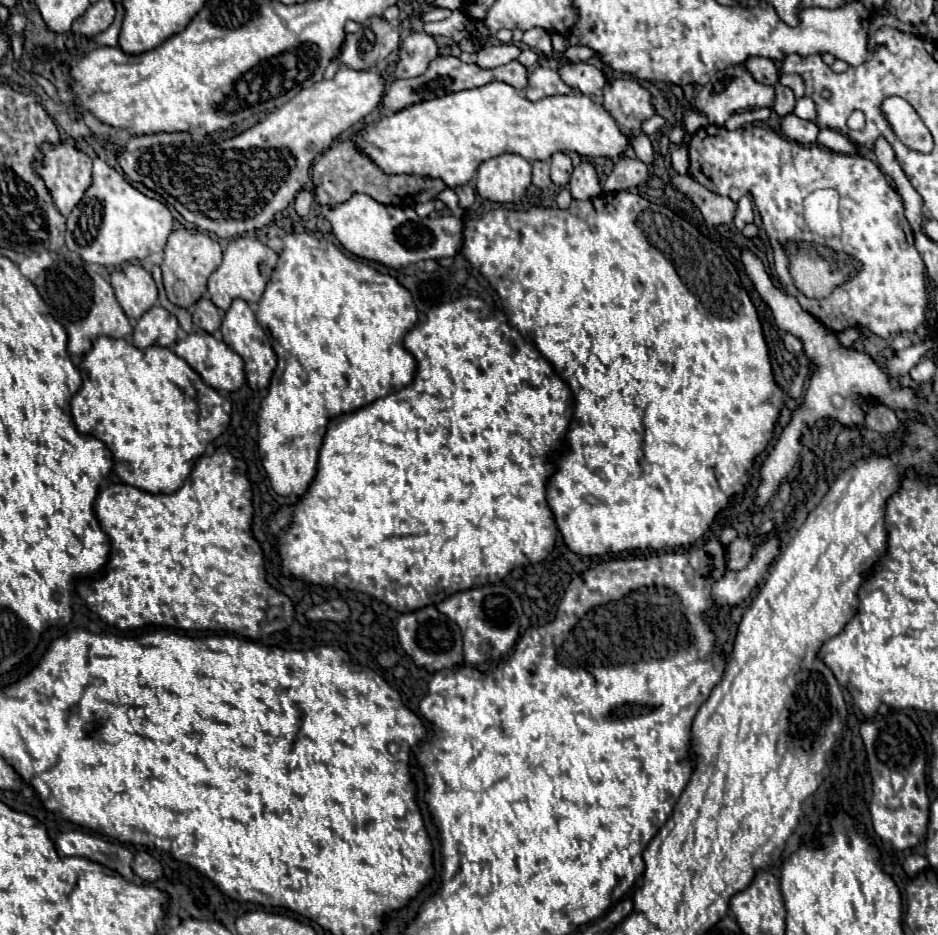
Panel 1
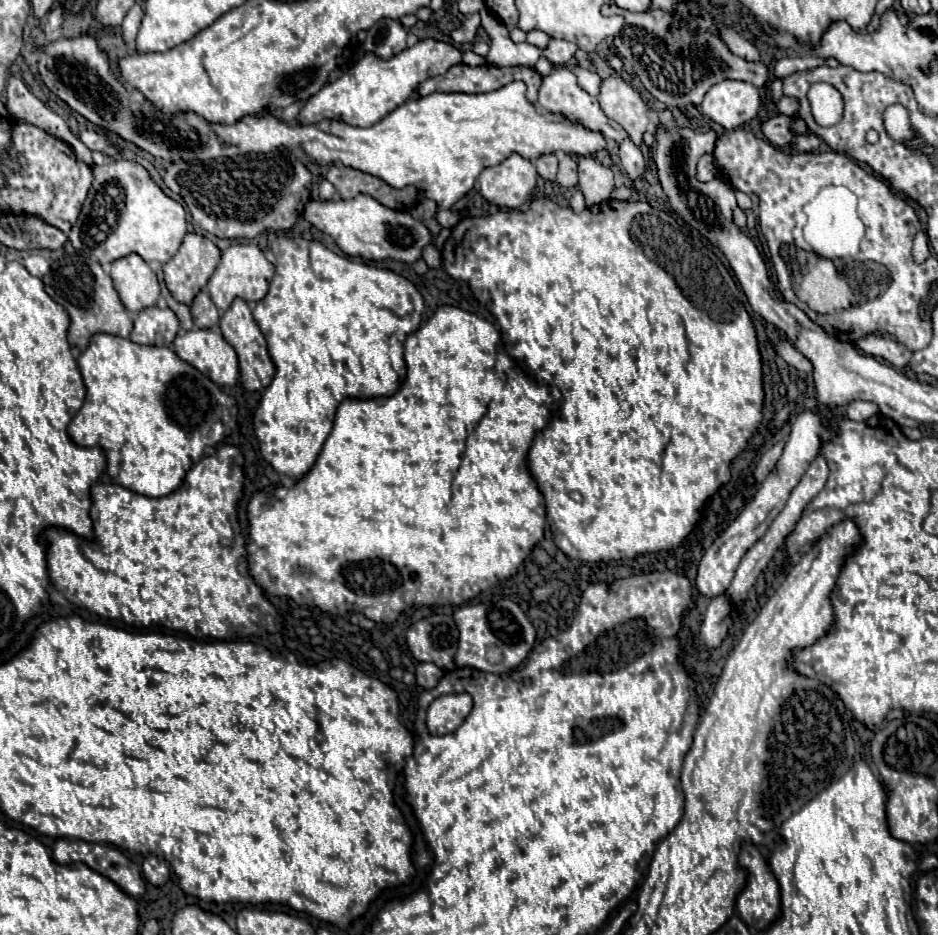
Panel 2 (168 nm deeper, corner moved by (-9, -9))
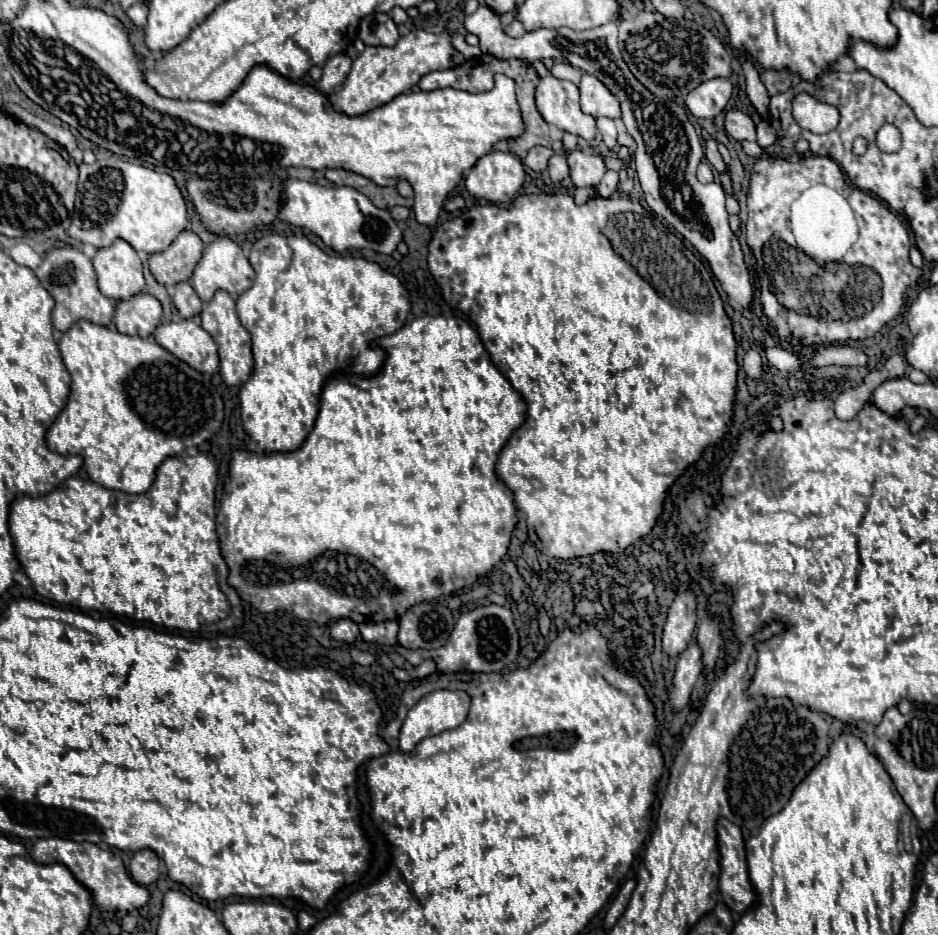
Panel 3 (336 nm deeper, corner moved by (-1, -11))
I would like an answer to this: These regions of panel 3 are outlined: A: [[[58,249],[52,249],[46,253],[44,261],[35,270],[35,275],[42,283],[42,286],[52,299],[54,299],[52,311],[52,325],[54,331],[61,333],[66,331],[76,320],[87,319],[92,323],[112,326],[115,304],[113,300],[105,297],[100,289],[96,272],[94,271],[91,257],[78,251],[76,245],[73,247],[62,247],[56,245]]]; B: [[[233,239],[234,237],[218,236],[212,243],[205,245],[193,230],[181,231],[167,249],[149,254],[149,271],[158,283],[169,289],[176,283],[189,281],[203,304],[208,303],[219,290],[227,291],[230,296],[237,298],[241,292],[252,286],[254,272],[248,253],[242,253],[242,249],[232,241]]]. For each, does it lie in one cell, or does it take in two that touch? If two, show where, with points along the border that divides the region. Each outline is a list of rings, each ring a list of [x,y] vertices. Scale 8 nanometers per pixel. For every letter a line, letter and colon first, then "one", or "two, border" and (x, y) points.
A: one
B: two, border (205, 245), (192, 268), (189, 280)

